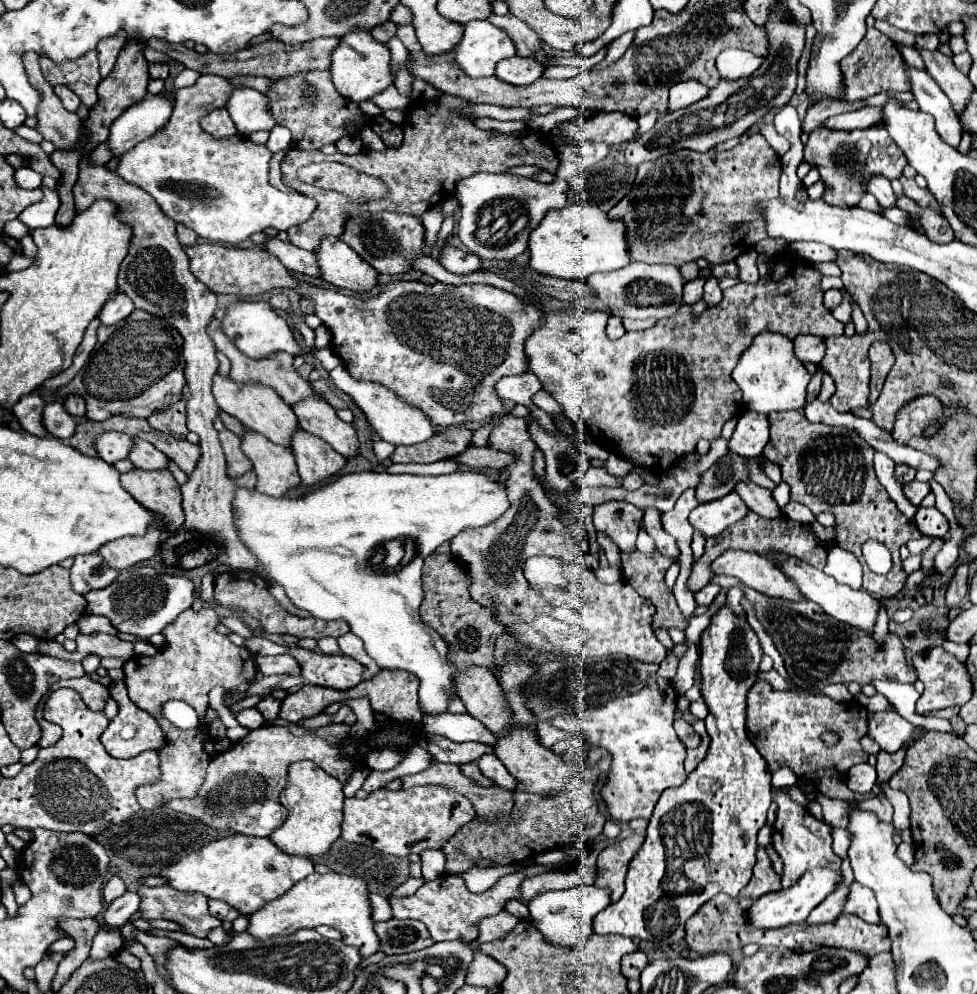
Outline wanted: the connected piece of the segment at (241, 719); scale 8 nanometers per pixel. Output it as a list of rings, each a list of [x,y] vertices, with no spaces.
[[[247,708],[247,710],[239,712],[237,722],[253,730],[253,728],[261,728],[261,724],[265,724],[265,718],[261,716],[261,712],[257,708]]]

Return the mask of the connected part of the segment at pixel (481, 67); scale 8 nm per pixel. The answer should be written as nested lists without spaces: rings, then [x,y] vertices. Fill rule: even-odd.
[[[489,20],[465,24],[465,34],[455,48],[459,68],[471,78],[493,76],[495,66],[503,58],[515,54],[515,44],[503,28],[493,26]]]

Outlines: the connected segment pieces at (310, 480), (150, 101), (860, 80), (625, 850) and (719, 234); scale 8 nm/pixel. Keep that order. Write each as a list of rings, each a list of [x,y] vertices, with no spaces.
[[[305,430],[295,432],[293,454],[297,458],[299,476],[301,476],[303,486],[313,486],[317,482],[331,478],[339,474],[343,466],[347,464],[345,456],[333,452],[333,448],[325,440]]]
[[[147,94],[143,100],[135,102],[129,110],[125,110],[113,124],[109,146],[121,156],[141,140],[153,136],[159,128],[163,128],[173,112],[173,100],[161,94]]]
[[[869,26],[861,44],[857,44],[857,48],[849,56],[845,56],[845,60],[841,60],[845,96],[849,96],[849,102],[855,102],[887,90],[909,90],[909,78],[905,76],[905,68],[907,66],[895,42],[881,34],[877,28]]]
[[[631,834],[623,840],[617,840],[613,844],[609,844],[597,858],[597,866],[599,866],[599,876],[595,886],[599,888],[611,888],[613,890],[613,902],[617,902],[623,892],[625,892],[625,876],[627,876],[627,868],[631,858],[639,852],[643,844],[643,836],[641,834]]]
[[[761,134],[749,136],[743,144],[727,152],[709,150],[701,154],[693,150],[677,150],[653,162],[641,164],[631,190],[609,210],[609,216],[627,224],[627,240],[631,244],[633,260],[683,266],[685,262],[705,258],[709,264],[723,264],[735,260],[757,240],[767,238],[765,222],[761,216],[757,216],[755,204],[759,200],[771,200],[779,196],[779,176],[781,158]]]

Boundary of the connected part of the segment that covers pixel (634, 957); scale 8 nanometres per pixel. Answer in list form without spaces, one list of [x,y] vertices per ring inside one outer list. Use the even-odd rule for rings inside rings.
[[[637,950],[633,954],[625,954],[621,958],[621,972],[625,978],[639,978],[643,968],[647,966],[647,954],[643,950]]]

